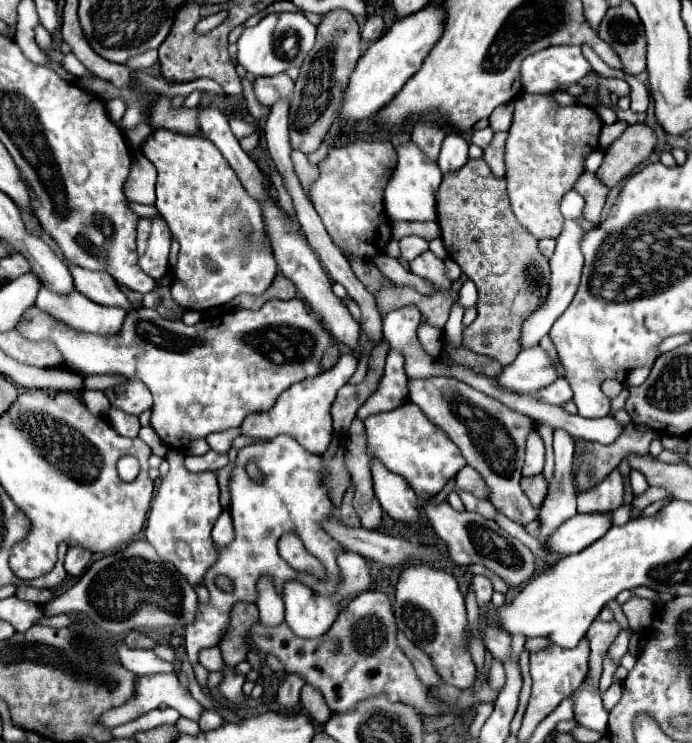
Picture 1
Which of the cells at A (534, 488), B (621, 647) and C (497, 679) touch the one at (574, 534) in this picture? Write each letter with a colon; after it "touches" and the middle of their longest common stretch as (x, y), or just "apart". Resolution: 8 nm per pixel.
A: apart
B: apart
C: apart

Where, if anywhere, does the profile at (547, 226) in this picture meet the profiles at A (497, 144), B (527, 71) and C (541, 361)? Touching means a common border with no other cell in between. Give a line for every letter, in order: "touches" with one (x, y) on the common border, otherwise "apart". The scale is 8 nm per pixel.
A: touches (505, 154)
B: touches (537, 93)
C: apart

